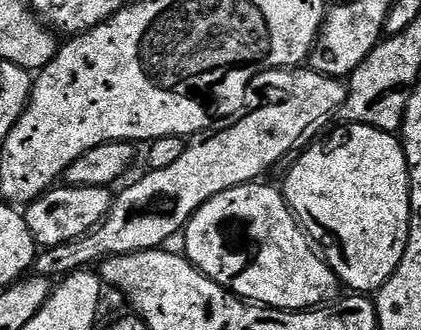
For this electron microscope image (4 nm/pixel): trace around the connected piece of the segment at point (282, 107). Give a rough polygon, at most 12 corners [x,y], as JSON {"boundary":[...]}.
{"boundary":[[309,67],[252,79],[233,117],[110,202],[97,229],[43,248],[61,279],[163,248],[208,199],[257,182],[346,102]]}

